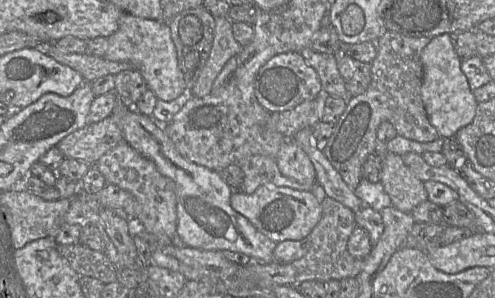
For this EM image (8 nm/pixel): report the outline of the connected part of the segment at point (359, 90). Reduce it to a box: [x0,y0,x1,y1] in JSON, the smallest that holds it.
[335,47,371,96]

